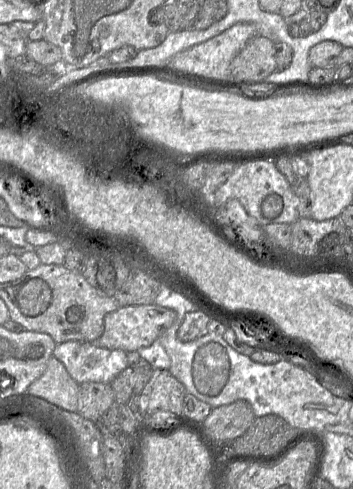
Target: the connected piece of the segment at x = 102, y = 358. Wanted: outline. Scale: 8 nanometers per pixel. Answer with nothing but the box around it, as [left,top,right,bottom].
[53,341,128,384]

